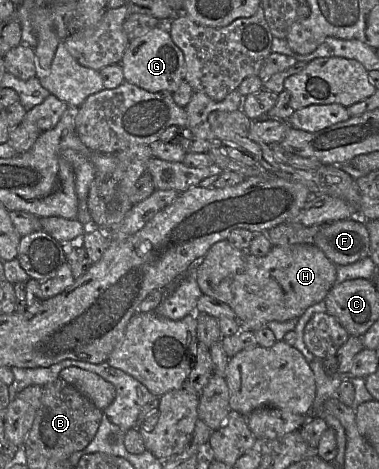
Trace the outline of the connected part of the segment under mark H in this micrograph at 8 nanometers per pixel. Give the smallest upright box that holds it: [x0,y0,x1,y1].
[195,240,336,332]

